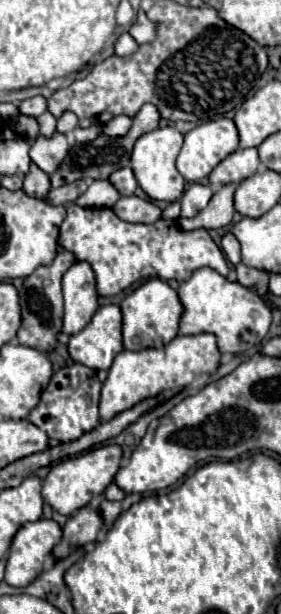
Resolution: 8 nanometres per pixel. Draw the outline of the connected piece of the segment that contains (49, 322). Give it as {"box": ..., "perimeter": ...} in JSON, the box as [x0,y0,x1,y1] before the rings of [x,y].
{"box":[18,250,74,350],"perimeter":[[[60,250],[50,266],[40,266],[34,274],[30,274],[20,288],[20,306],[22,306],[22,326],[18,330],[18,342],[36,350],[50,350],[56,344],[56,336],[62,328],[62,276],[74,264],[74,256],[66,250]]]}

